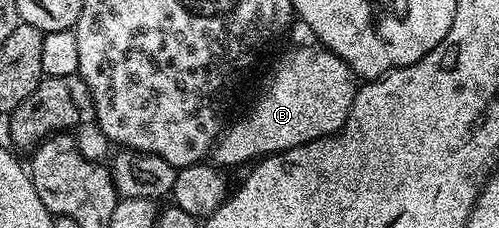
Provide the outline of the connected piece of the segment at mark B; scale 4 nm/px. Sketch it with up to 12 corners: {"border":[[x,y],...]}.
{"border":[[292,22],[259,100],[210,158],[250,164],[342,131],[355,72]]}

